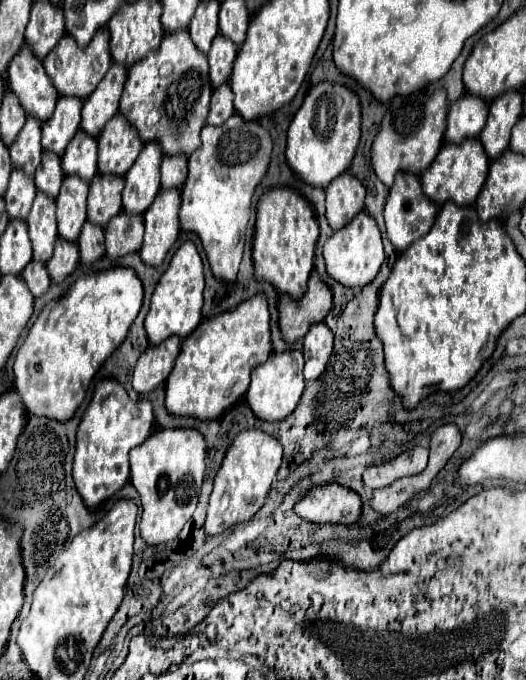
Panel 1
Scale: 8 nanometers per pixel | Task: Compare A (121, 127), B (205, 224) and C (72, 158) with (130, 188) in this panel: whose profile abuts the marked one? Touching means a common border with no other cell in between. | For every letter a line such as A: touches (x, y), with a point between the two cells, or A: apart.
A: touches (134, 160)
B: apart
C: apart

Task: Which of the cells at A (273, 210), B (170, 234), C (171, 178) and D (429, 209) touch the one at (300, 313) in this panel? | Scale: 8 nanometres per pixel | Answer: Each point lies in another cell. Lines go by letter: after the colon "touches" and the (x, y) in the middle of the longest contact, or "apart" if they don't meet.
A: touches (303, 293)
B: apart
C: apart
D: apart

